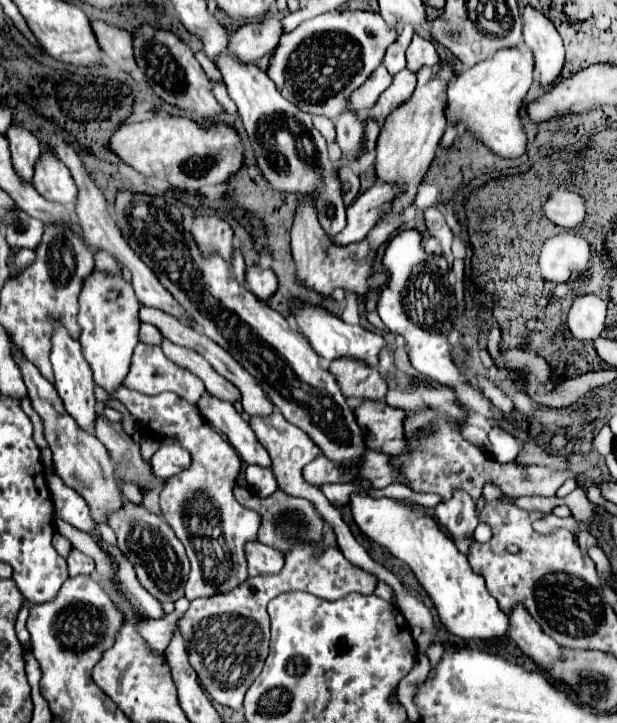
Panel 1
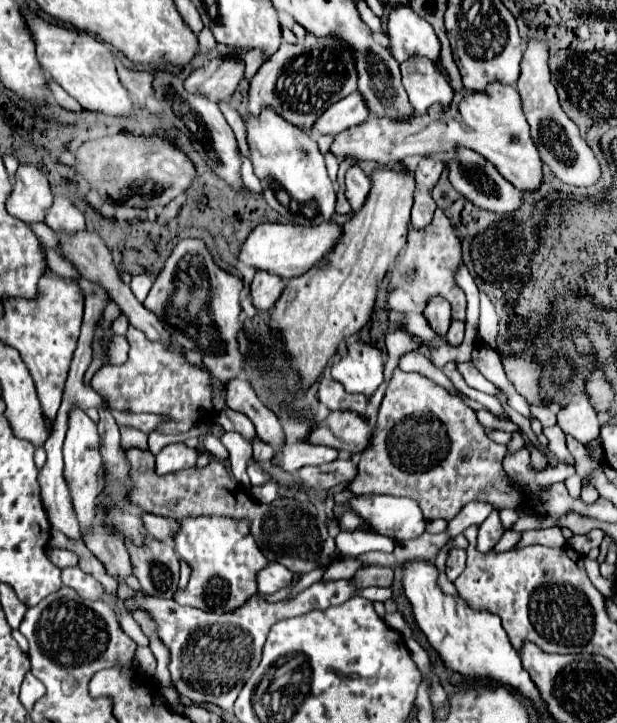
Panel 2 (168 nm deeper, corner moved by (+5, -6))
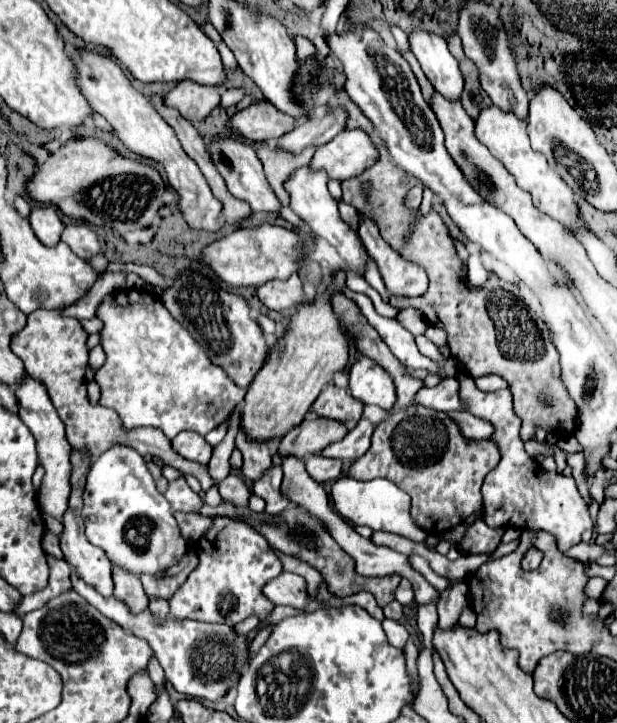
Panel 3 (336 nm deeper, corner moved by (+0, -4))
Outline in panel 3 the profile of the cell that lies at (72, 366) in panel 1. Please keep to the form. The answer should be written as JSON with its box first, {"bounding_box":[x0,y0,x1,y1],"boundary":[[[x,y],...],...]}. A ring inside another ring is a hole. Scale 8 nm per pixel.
{"bounding_box":[61,449,113,597],"boundary":[[[71,449],[71,495],[69,495],[69,509],[63,515],[63,525],[65,531],[61,535],[61,551],[65,555],[65,559],[77,569],[79,577],[83,581],[87,581],[89,585],[93,585],[101,595],[109,597],[113,595],[113,579],[111,579],[111,561],[107,559],[105,551],[101,547],[95,547],[93,543],[89,543],[89,539],[85,537],[85,527],[83,527],[83,487],[87,483],[87,471],[91,469],[91,455],[87,455],[87,451],[73,451]]]}

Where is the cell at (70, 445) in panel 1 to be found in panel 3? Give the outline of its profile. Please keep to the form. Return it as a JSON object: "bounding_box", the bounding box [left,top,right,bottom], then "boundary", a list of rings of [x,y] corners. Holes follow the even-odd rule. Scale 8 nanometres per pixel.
{"bounding_box":[113,567,149,611],"boundary":[[[113,567],[113,581],[115,581],[115,597],[125,601],[131,611],[141,611],[147,607],[149,599],[143,591],[143,585],[137,575],[131,575],[131,571],[123,571],[123,567]]]}

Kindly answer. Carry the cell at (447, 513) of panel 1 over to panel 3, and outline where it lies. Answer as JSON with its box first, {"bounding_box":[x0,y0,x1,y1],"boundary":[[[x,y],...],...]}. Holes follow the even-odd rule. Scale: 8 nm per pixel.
{"bounding_box":[437,579,469,629],"boundary":[[[451,579],[449,587],[439,593],[437,611],[439,611],[439,627],[449,629],[457,623],[461,609],[469,603],[467,585],[463,579]]]}

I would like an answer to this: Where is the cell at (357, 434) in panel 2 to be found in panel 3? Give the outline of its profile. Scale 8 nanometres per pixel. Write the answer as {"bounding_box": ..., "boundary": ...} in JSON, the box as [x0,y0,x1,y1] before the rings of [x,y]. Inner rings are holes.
{"bounding_box":[279,419,347,459],"boundary":[[[313,419],[303,421],[299,427],[293,427],[279,443],[279,453],[295,455],[303,459],[305,455],[315,455],[323,451],[329,443],[343,439],[347,435],[347,427],[333,419]]]}

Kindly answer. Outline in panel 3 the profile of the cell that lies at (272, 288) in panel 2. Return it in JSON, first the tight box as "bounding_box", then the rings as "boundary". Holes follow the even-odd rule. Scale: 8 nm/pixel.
{"bounding_box":[257,275,305,311],"boundary":[[[291,275],[287,281],[279,281],[279,279],[273,279],[273,281],[267,281],[263,285],[257,287],[257,295],[259,295],[259,301],[273,309],[273,311],[289,311],[291,307],[299,305],[305,301],[305,293],[303,293],[303,285],[301,285],[301,279],[299,275]]]}

